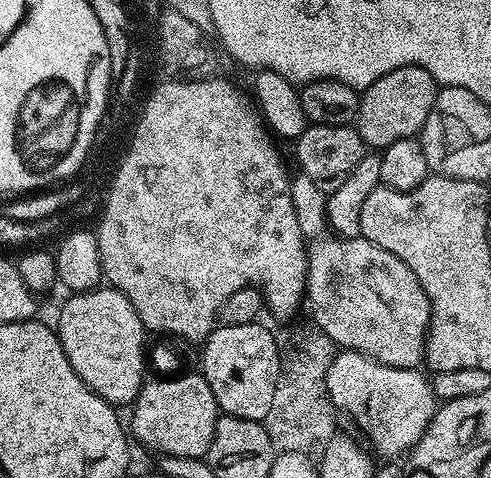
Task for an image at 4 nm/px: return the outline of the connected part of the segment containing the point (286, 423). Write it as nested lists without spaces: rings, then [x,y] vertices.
[[[313,333],[294,351],[294,360],[285,364],[278,378],[276,393],[272,396],[272,409],[268,409],[264,426],[278,453],[300,453],[315,461],[321,459],[328,441],[336,434],[336,412],[326,394],[326,374],[333,361],[336,348],[327,335]]]

